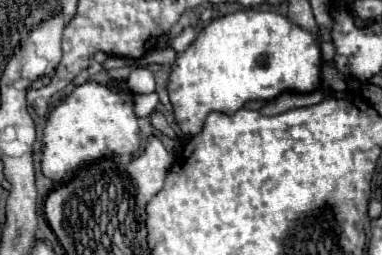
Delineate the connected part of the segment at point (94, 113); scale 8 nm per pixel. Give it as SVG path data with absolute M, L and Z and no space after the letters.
M88 81L78 85L58 107L48 115L44 129L42 171L54 183L64 181L76 167L92 163L108 153L132 155L140 147L138 117L134 113L132 93L112 91L104 85Z

